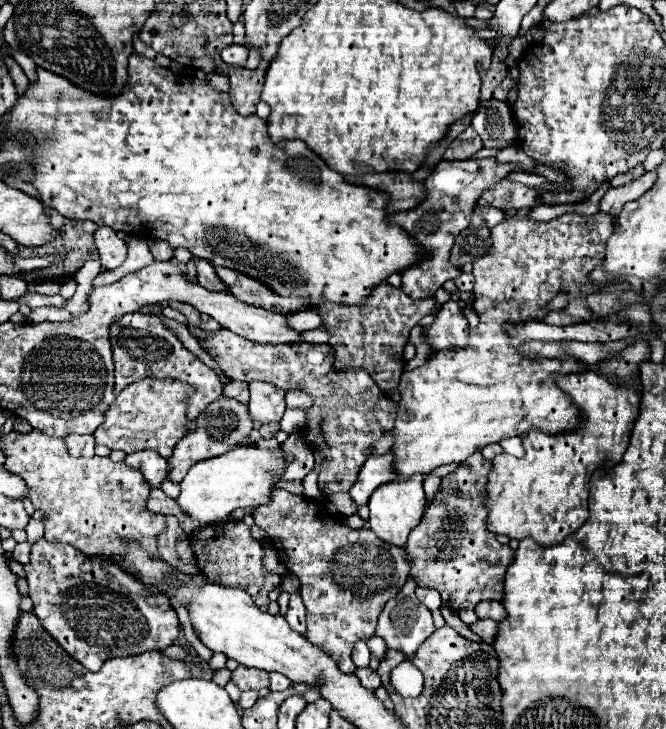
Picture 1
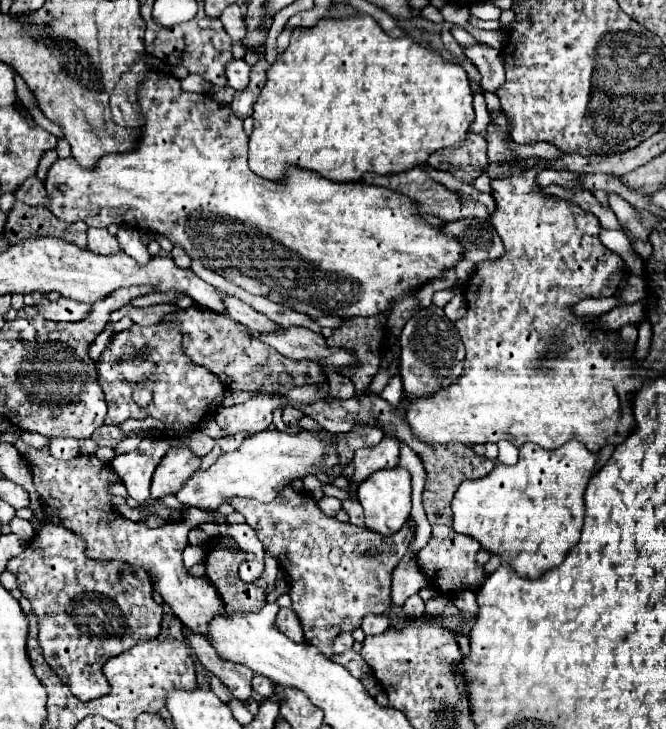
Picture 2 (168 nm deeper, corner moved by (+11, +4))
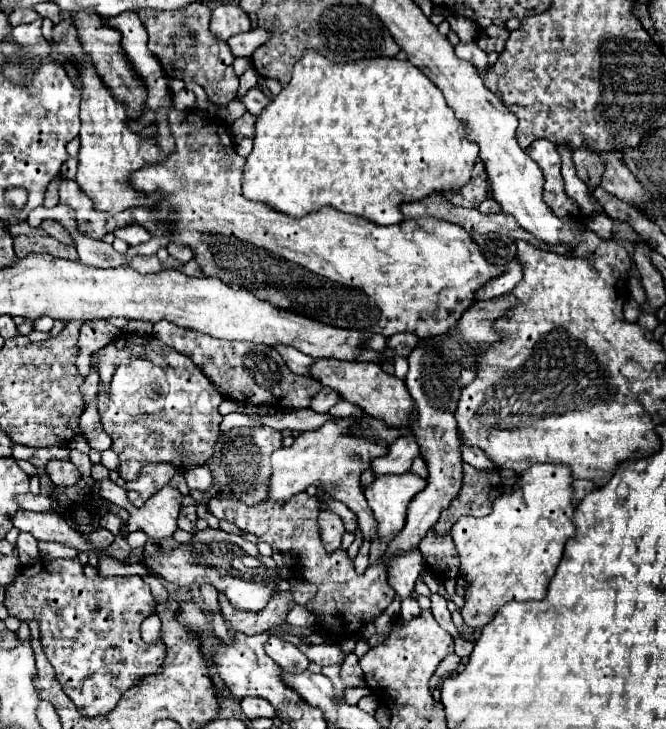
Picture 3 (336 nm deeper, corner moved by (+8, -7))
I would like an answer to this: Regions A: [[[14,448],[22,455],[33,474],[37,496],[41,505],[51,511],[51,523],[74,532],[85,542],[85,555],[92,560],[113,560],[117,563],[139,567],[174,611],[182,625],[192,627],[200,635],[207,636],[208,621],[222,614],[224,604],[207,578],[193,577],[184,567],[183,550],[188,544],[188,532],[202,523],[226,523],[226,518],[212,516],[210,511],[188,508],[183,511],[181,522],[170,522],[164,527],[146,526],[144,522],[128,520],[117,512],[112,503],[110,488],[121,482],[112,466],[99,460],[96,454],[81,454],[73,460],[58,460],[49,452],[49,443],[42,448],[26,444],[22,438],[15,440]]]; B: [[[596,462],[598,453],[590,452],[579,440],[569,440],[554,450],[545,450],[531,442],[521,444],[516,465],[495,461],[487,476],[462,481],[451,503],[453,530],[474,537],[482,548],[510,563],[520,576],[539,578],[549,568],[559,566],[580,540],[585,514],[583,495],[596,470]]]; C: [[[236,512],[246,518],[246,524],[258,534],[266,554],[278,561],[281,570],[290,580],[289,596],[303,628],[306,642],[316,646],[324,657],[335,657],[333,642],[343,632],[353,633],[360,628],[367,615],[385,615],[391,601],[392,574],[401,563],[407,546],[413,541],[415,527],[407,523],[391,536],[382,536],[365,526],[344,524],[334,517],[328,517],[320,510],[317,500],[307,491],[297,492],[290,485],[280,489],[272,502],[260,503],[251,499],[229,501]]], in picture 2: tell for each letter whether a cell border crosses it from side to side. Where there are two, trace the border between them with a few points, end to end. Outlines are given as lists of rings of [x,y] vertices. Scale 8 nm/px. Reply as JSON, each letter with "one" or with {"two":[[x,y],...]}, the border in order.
{"A":"one","B":"one","C":"one"}

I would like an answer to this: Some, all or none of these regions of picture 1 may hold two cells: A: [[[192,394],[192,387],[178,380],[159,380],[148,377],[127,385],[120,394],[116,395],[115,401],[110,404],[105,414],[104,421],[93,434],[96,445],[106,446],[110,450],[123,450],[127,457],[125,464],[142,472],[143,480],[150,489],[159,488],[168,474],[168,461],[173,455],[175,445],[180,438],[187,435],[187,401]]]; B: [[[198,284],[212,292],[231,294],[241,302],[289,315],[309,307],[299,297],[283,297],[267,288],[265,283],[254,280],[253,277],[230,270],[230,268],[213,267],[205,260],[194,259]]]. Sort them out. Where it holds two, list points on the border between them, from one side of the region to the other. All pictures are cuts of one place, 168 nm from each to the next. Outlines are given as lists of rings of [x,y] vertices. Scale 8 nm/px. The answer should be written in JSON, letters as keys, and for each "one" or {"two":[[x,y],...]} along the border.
{"A":{"two":[[127,454],[138,449],[150,448],[157,451],[167,461]]},"B":{"two":[[215,267],[215,274],[230,293]]}}

